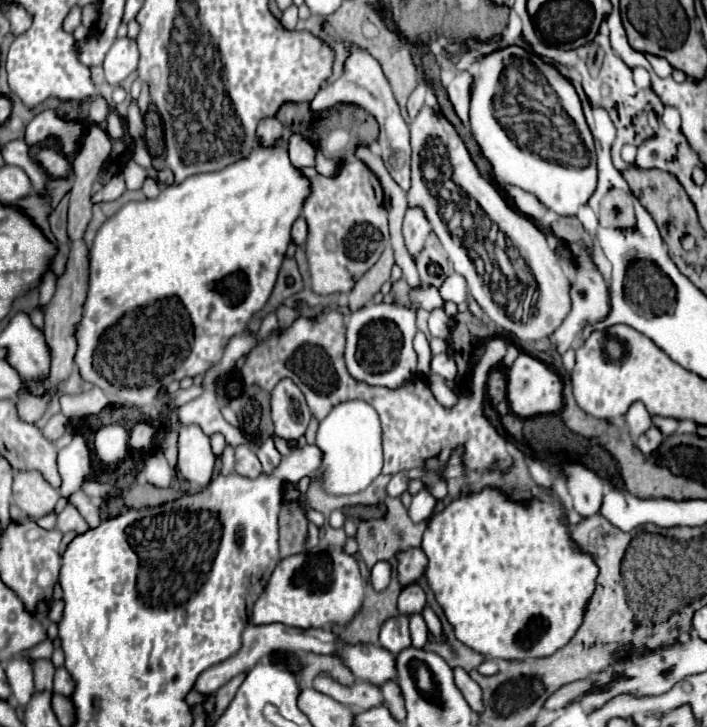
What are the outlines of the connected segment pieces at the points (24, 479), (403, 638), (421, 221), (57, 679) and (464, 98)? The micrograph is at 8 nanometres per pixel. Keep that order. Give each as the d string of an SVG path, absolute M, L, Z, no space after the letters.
M18 471L12 485L14 503L32 519L40 519L50 513L60 499L60 493L38 475L38 471Z
M398 615L388 619L380 629L380 645L390 651L392 655L398 655L402 649L410 647L410 631L408 631L408 617Z
M408 207L402 233L404 233L404 241L406 241L410 255L418 255L422 251L430 231L432 231L432 227L430 227L426 215L422 215L422 209L420 207Z
M64 667L56 669L56 675L54 675L54 693L60 693L64 697L70 697L72 691L74 691L74 681L68 675L68 671Z
M468 71L458 73L452 83L448 85L448 99L454 105L456 115L462 119L462 123L468 121L468 103L470 103L470 83L472 75Z

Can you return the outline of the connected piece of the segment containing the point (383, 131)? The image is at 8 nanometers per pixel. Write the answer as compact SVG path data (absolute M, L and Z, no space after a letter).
M350 47L350 57L346 61L346 71L332 83L328 83L326 87L322 87L318 91L318 95L310 101L310 109L312 111L326 111L336 103L356 103L364 109L368 109L368 113L372 113L378 119L380 125L380 135L378 135L378 143L382 147L382 161L386 165L386 169L390 171L392 179L404 189L410 189L410 133L408 133L408 123L404 121L400 107L394 99L392 87L380 67L380 63L368 55L362 49L354 49Z

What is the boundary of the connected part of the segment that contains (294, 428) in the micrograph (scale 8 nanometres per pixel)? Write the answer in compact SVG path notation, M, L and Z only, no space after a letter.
M282 379L272 391L272 421L274 421L274 435L288 441L298 441L308 423L310 423L310 409L304 401L302 391L290 381Z

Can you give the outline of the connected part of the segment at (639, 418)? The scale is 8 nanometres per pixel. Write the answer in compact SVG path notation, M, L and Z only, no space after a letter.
M632 403L628 413L624 415L624 423L628 425L630 435L636 439L638 435L642 435L644 431L648 431L652 427L652 415L646 411L646 407L642 403Z

